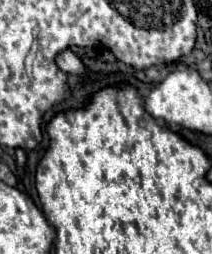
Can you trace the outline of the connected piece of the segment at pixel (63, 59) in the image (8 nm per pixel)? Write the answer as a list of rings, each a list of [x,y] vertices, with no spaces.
[[[70,49],[59,53],[56,63],[59,69],[66,73],[81,76],[86,72],[84,64]]]

